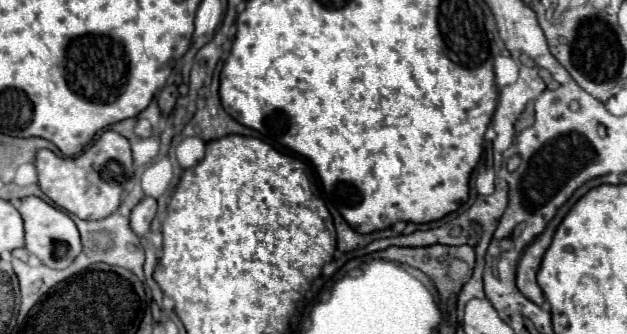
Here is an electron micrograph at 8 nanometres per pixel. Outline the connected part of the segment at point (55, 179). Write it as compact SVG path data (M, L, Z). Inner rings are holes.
M106 130L86 152L74 158L60 158L50 150L36 154L38 186L62 210L82 220L102 220L120 206L124 184L134 174L130 142L114 130Z

